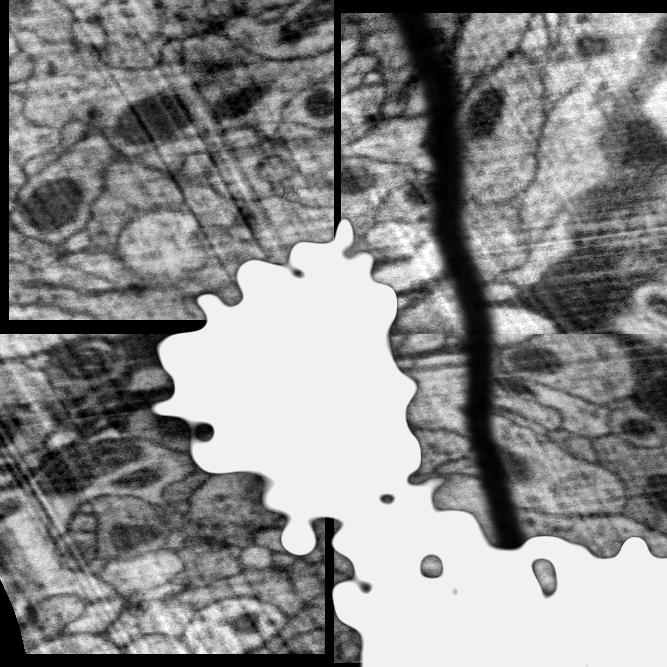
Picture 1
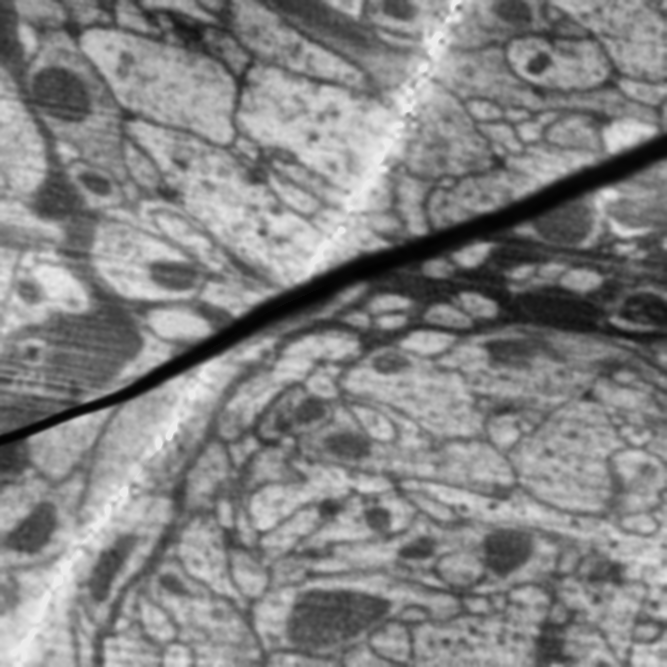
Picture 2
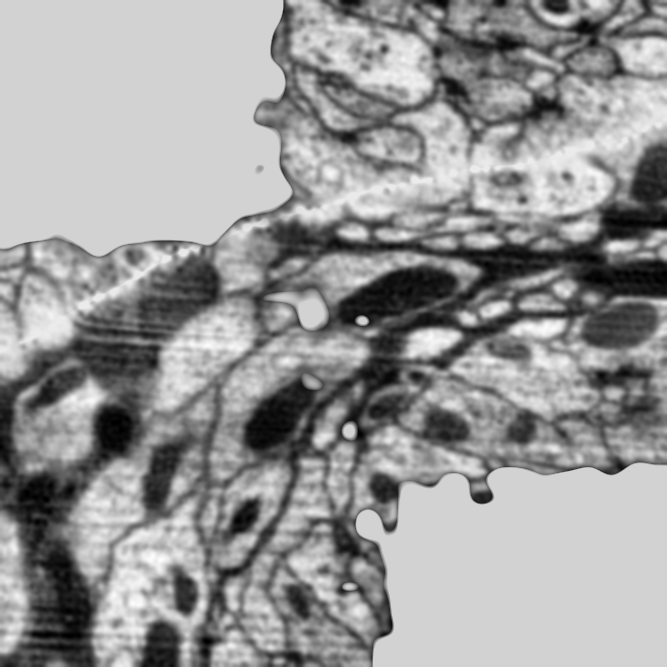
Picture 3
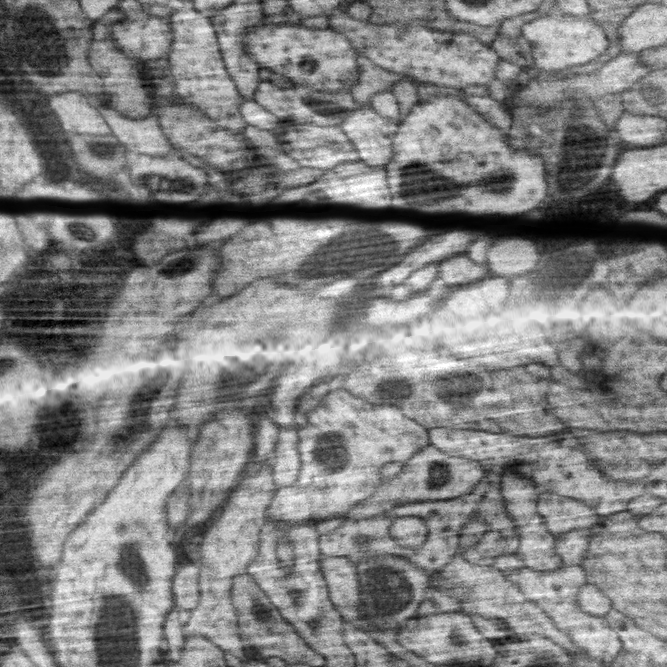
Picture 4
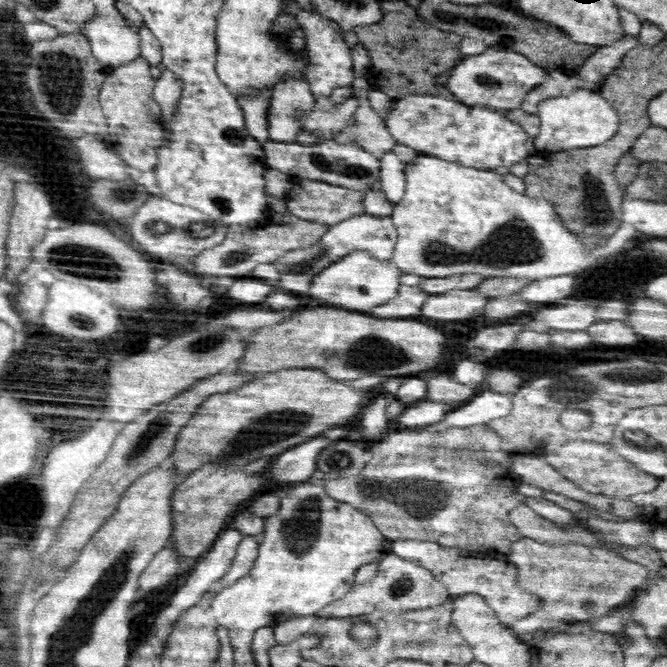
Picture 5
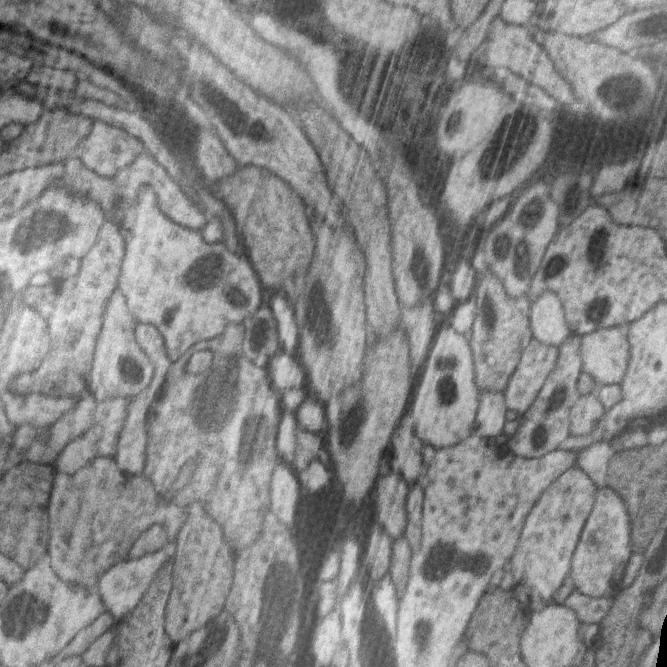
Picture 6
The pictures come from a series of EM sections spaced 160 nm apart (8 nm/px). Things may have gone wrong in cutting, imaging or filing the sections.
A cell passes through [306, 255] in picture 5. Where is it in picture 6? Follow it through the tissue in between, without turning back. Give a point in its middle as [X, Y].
[492, 414]

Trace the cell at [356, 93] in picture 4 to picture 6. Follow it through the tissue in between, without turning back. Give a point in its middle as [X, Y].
[587, 411]

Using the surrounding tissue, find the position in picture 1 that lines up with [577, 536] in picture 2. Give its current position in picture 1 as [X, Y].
[102, 140]

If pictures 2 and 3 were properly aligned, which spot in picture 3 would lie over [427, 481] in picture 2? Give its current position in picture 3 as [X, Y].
[528, 461]

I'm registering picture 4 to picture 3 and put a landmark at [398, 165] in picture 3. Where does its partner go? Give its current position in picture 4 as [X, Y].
[334, 172]

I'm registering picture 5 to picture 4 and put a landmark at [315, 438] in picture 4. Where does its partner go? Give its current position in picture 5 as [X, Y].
[279, 536]

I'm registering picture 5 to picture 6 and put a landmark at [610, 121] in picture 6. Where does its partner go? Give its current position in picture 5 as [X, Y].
[56, 170]

